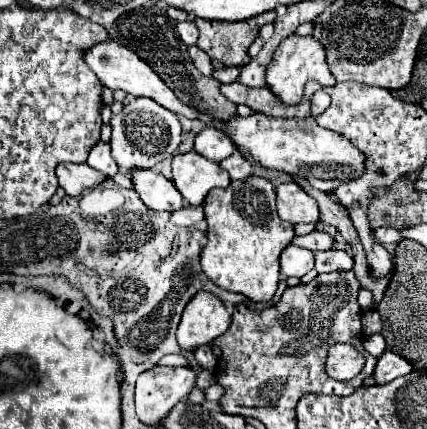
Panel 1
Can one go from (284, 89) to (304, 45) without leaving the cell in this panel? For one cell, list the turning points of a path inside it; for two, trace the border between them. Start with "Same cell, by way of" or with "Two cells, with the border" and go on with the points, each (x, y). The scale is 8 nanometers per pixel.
Same cell, by way of (293, 73)

